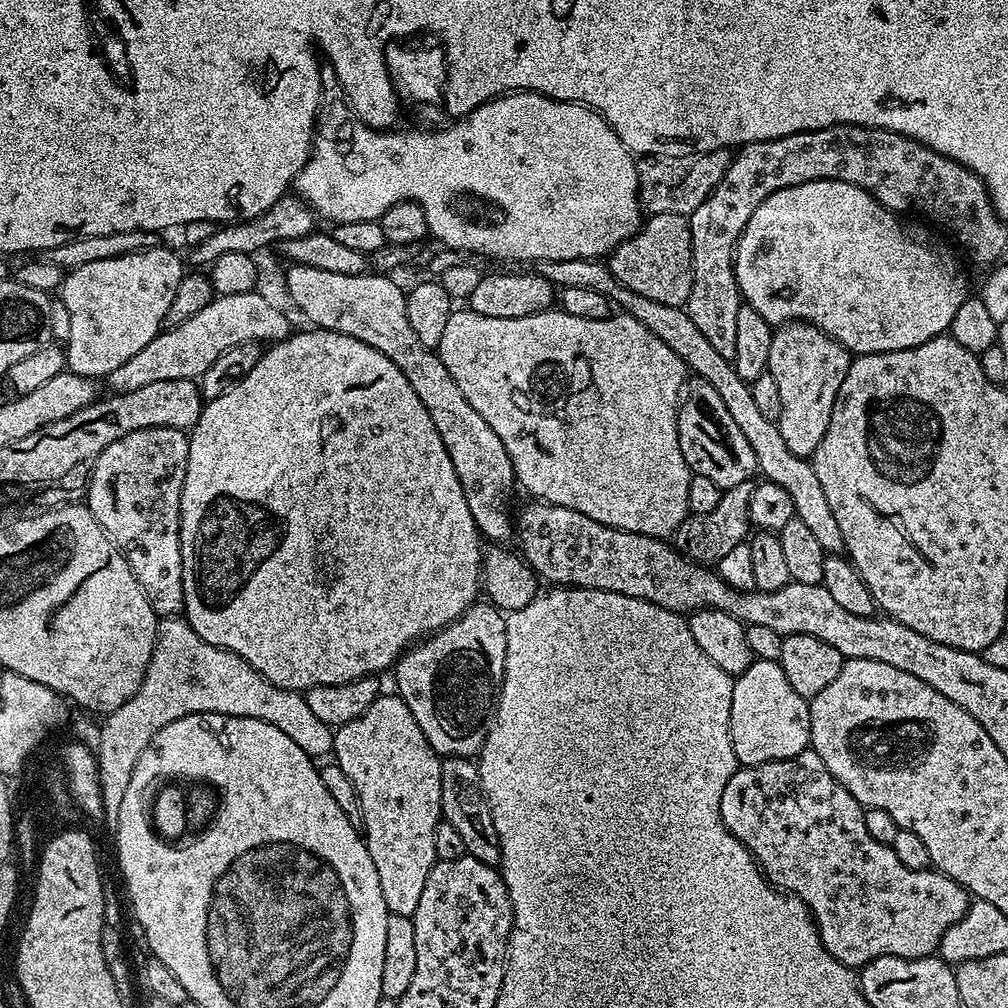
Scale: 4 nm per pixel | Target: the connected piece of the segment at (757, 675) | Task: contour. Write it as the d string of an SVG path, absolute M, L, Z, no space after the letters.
M753 659L750 667L733 679L732 689L734 698L730 702L730 738L734 742L734 754L741 765L785 760L809 751L812 743L809 701L800 696L794 686L790 686L782 666L777 661Z

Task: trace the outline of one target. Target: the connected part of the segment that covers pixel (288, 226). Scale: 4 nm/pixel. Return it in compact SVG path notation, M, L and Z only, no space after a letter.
M285 194L282 198L278 198L278 202L274 202L274 206L270 206L270 210L254 218L228 222L217 227L216 232L210 234L210 238L205 238L203 242L198 242L198 246L190 249L186 260L192 266L211 266L214 258L219 258L222 254L238 254L239 252L256 254L259 253L259 248L264 248L267 244L278 246L283 240L302 238L306 234L317 231L318 224L316 223L318 223L316 213L301 196Z

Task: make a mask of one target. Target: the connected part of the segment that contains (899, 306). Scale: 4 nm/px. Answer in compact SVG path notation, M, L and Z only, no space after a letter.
M811 180L810 182L784 187L763 200L761 206L751 215L746 230L736 247L736 281L740 287L743 303L750 305L766 322L773 326L789 324L791 320L805 320L808 324L818 326L830 338L834 338L841 346L853 354L865 356L875 352L893 352L906 350L914 346L922 346L935 336L945 335L954 322L954 314L958 314L958 306L969 295L968 280L956 261L956 256L931 232L931 227L923 228L920 224L911 224L911 219L901 218L897 213L884 208L868 191L853 183L837 180Z

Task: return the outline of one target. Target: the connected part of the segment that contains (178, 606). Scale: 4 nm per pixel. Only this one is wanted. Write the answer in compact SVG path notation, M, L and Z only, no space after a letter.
M143 428L137 432L126 434L122 438L118 438L118 442L106 446L106 450L102 450L102 454L96 459L96 464L92 467L92 475L86 485L86 493L88 492L86 507L94 514L94 518L98 518L102 530L106 530L106 534L116 544L118 551L124 555L126 562L130 566L130 570L134 574L134 578L138 582L138 586L142 590L142 594L146 594L146 602L150 602L150 606L155 610L157 617L160 618L176 618L184 611L184 595L182 594L182 554L180 553L180 503L182 502L182 486L186 478L187 465L188 436L185 435L181 429Z

